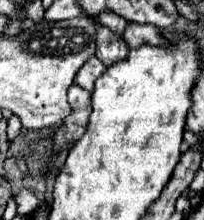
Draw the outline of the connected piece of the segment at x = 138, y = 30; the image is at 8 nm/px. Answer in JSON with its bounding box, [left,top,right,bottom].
[123,24,167,48]

